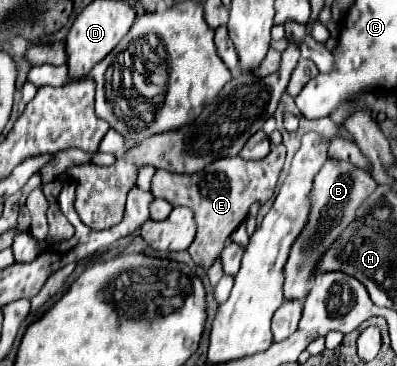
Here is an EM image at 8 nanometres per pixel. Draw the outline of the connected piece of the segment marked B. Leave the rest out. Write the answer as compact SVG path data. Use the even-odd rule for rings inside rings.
M329 159L319 175L313 181L313 191L311 191L311 209L309 209L309 219L301 231L301 235L295 239L291 251L289 251L289 259L283 267L285 273L285 299L305 299L309 289L311 289L311 281L315 279L313 271L317 271L317 263L321 263L321 255L325 255L325 251L331 247L333 239L337 239L337 235L341 235L341 231L355 219L357 207L361 207L361 201L365 201L373 191L375 191L377 183L373 181L373 177L363 171L357 169L353 163L343 161L343 159Z

